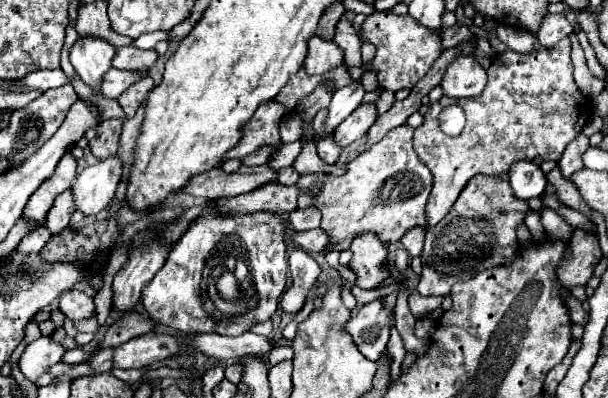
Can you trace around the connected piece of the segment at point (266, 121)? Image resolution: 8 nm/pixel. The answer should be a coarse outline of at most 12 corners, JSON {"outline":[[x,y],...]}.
{"outline":[[260,105],[226,159],[246,157],[262,145],[280,145],[278,125],[286,109]]}

